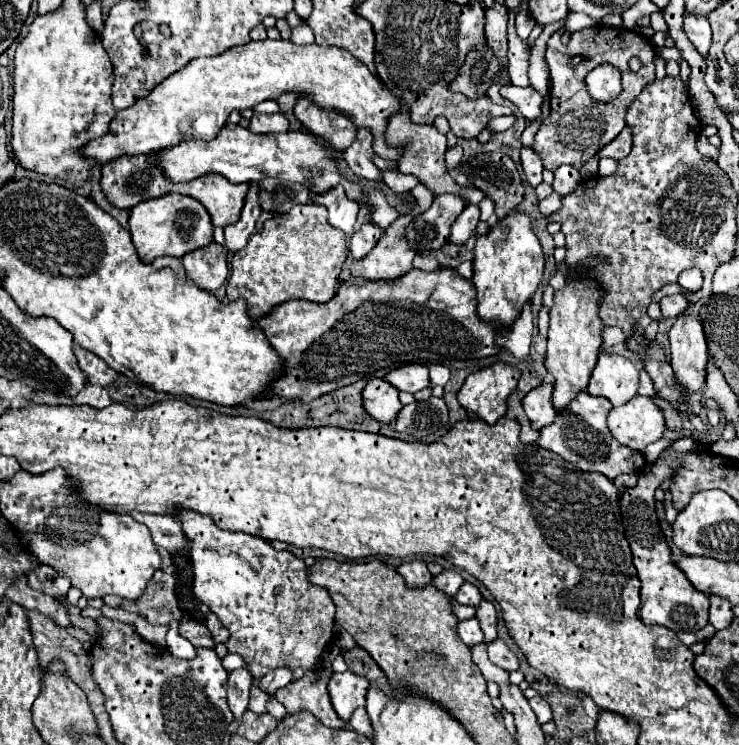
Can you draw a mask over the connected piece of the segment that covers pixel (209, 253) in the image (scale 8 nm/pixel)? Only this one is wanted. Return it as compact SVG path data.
M216 242L188 252L182 258L182 264L186 268L186 276L206 292L216 292L228 278L228 254L226 248Z

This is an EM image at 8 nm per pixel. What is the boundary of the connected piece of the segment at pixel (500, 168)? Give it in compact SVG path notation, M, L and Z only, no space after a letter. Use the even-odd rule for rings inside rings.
M490 152L490 154L474 154L470 158L462 160L462 174L468 174L470 180L476 184L476 188L484 190L488 198L492 198L496 202L496 216L504 218L508 216L508 212L516 210L518 204L524 200L524 186L520 180L520 174L512 162L510 156L500 154L500 152Z

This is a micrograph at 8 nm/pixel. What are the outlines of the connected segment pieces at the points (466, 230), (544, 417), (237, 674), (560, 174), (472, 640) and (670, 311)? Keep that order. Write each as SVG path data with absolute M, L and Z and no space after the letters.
M468 204L468 206L464 208L464 212L462 212L462 214L456 218L456 222L452 224L450 242L454 242L454 244L464 244L464 242L472 236L478 220L480 220L480 208L478 208L476 204Z
M542 384L542 386L534 388L532 392L528 392L522 398L522 406L524 406L524 412L530 420L530 424L536 430L550 426L556 418L556 412L552 408L552 386L550 384Z
M238 668L230 672L228 678L228 706L236 718L242 718L244 710L248 708L250 688L254 684L254 676L246 668Z
M560 166L560 168L554 172L554 176L556 176L556 178L554 178L552 186L554 186L554 192L560 194L560 196L570 194L570 192L582 182L580 172L576 172L572 166Z
M470 618L470 620L460 622L460 626L458 626L458 636L460 636L460 640L462 640L466 646L476 646L476 644L482 644L482 642L484 642L484 634L482 634L480 622L478 622L476 618Z
M674 294L674 296L662 298L660 308L662 308L664 318L678 318L680 314L684 314L690 308L690 302L682 294Z

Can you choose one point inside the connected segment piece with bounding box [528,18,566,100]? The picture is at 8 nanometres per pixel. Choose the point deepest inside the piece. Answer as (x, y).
(539, 74)

